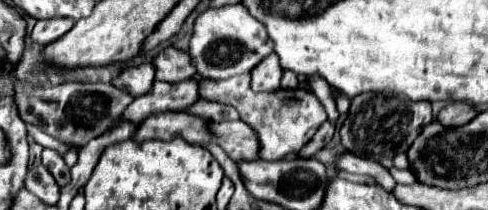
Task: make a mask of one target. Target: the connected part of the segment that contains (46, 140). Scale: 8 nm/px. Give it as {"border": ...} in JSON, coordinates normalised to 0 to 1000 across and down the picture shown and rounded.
{"border":[[[55,595],[55,614],[59,614],[59,643],[80,681],[80,690],[88,690],[88,700],[105,700],[105,710],[117,710],[125,738],[137,719],[137,710],[145,710],[141,690],[133,690],[133,681],[125,681],[125,671],[117,671],[117,662],[109,662],[105,643],[96,643],[96,633],[88,633],[84,614],[76,614],[76,605],[68,605],[68,595]]]}

